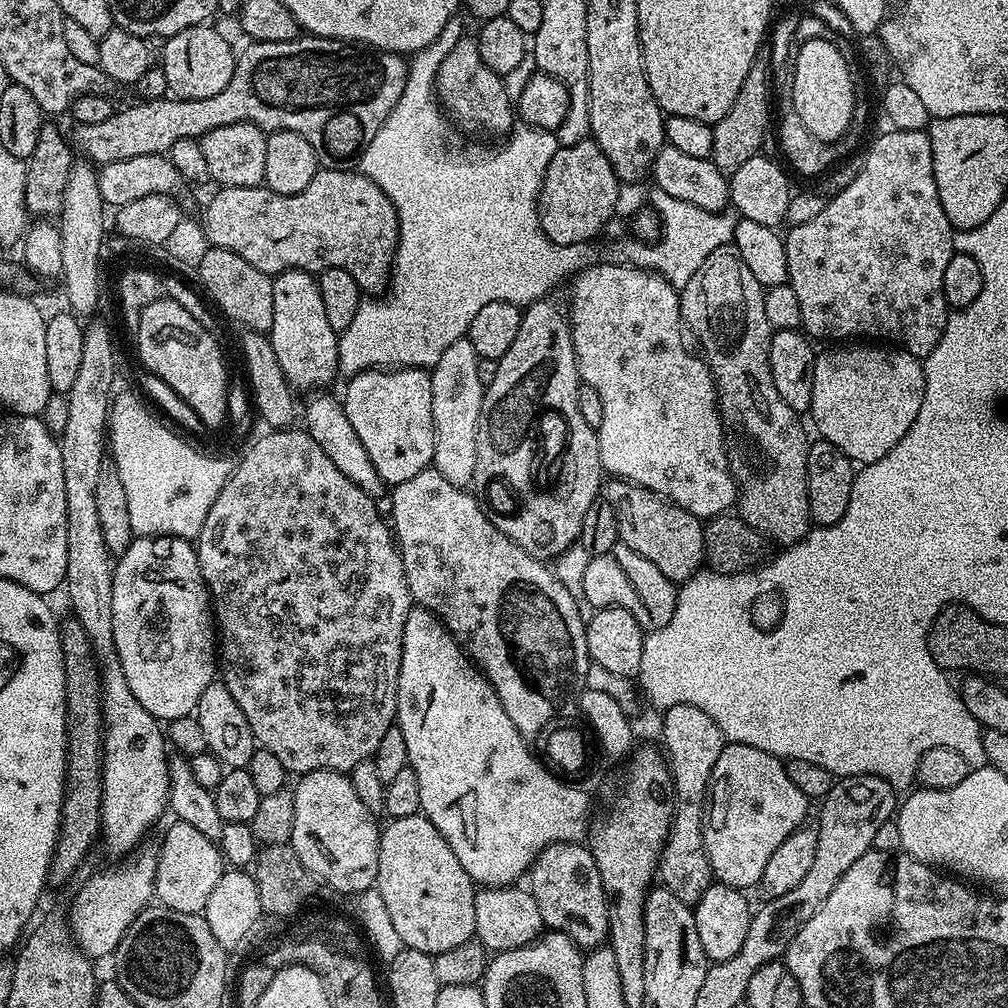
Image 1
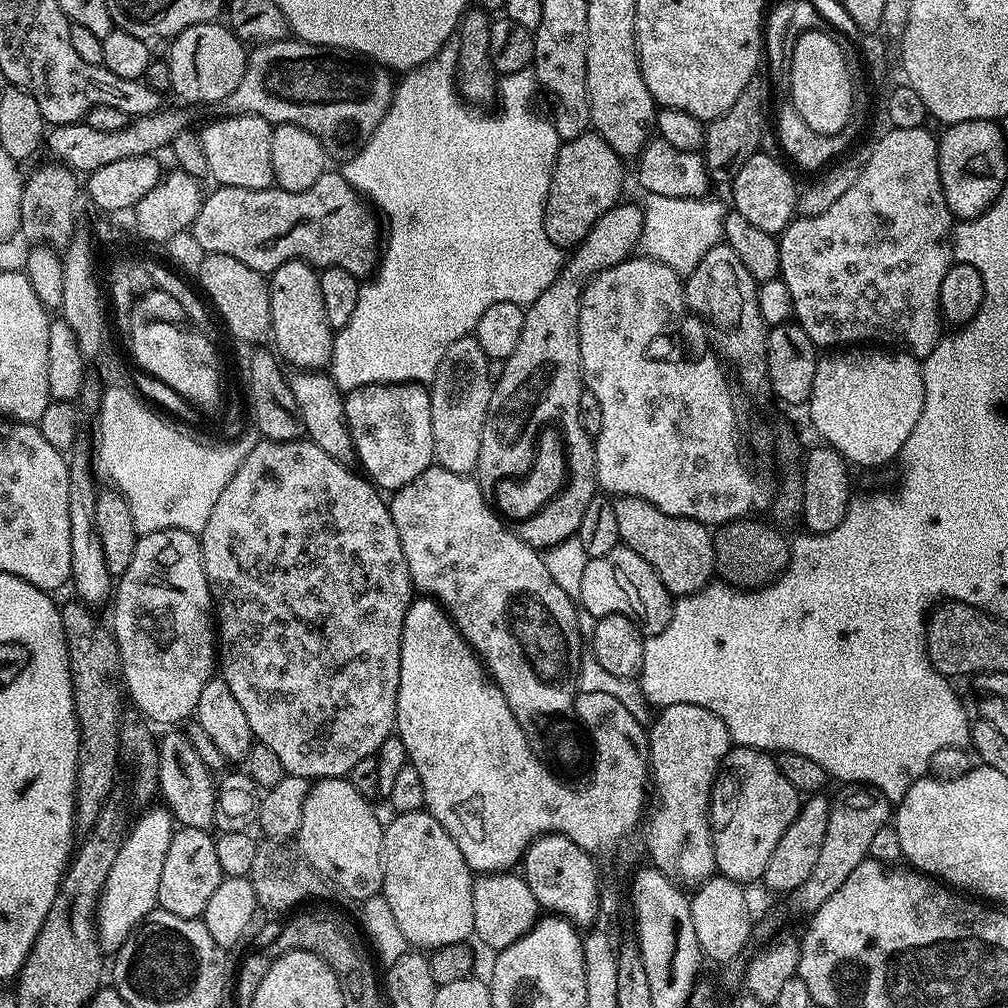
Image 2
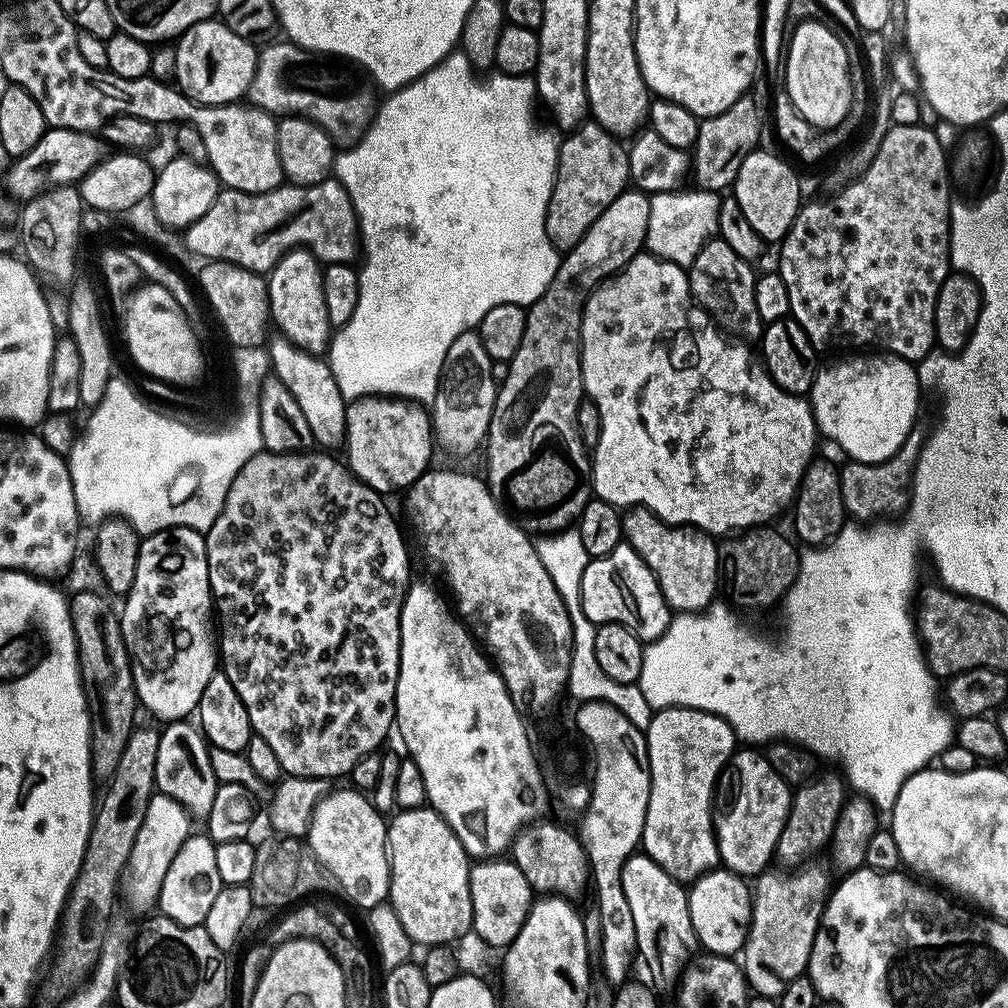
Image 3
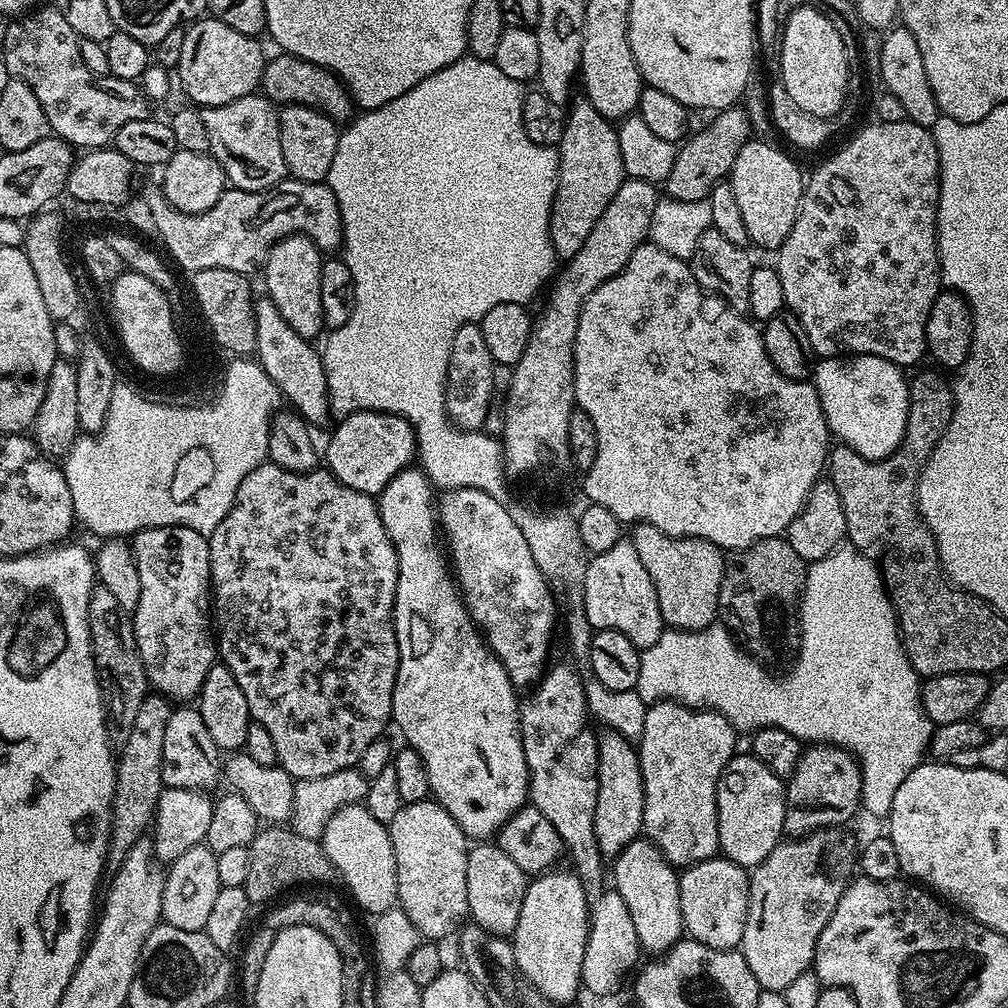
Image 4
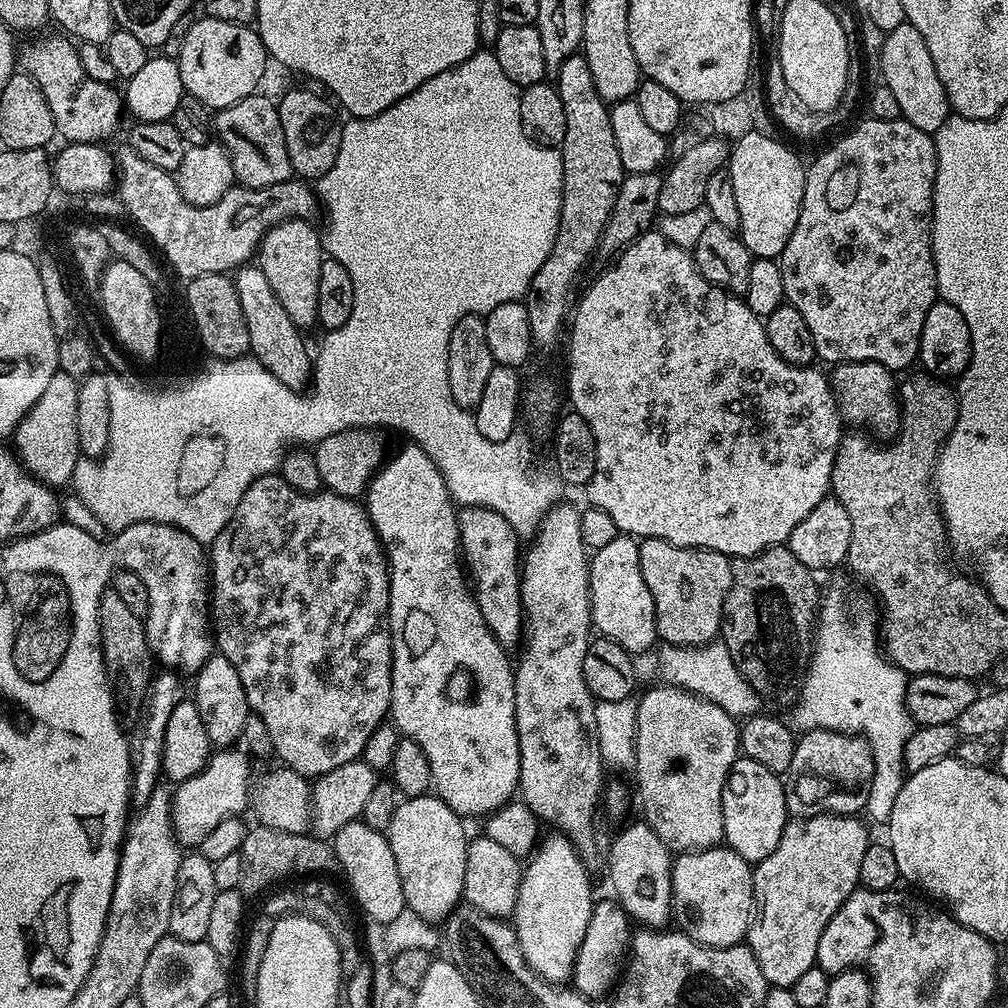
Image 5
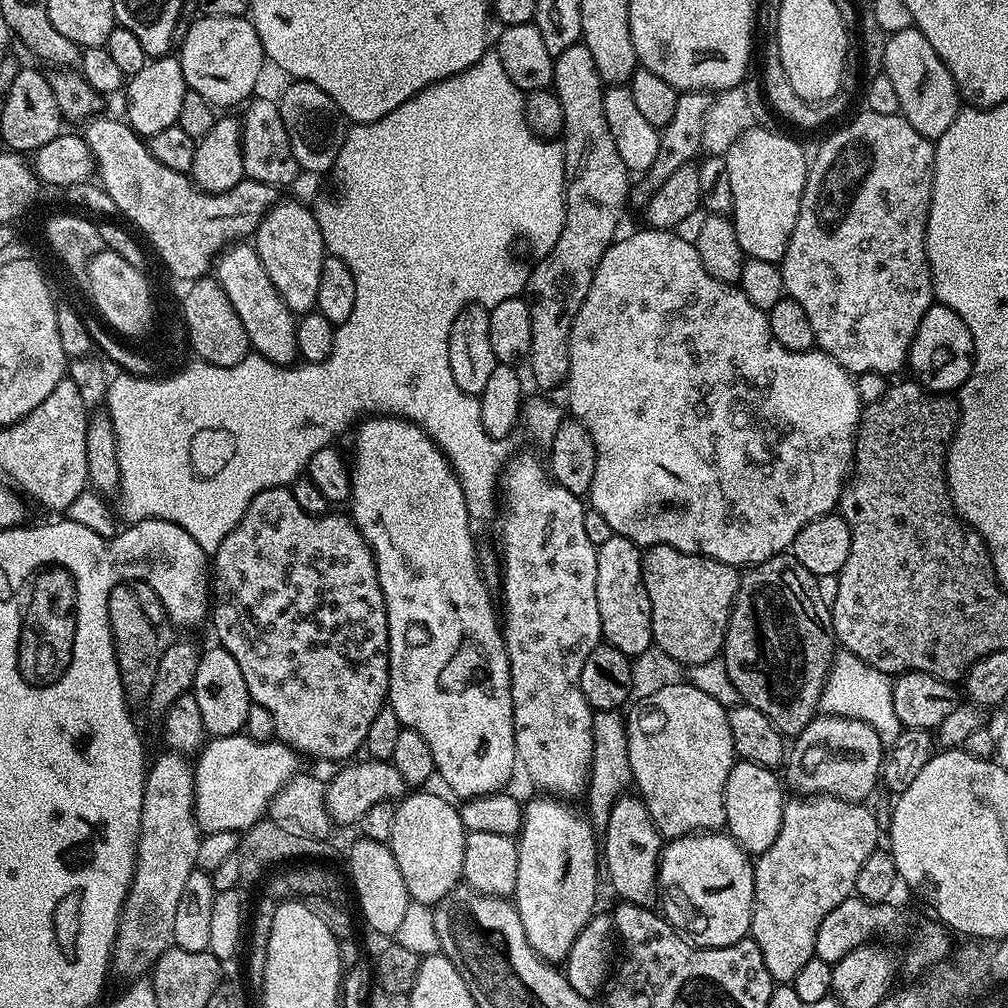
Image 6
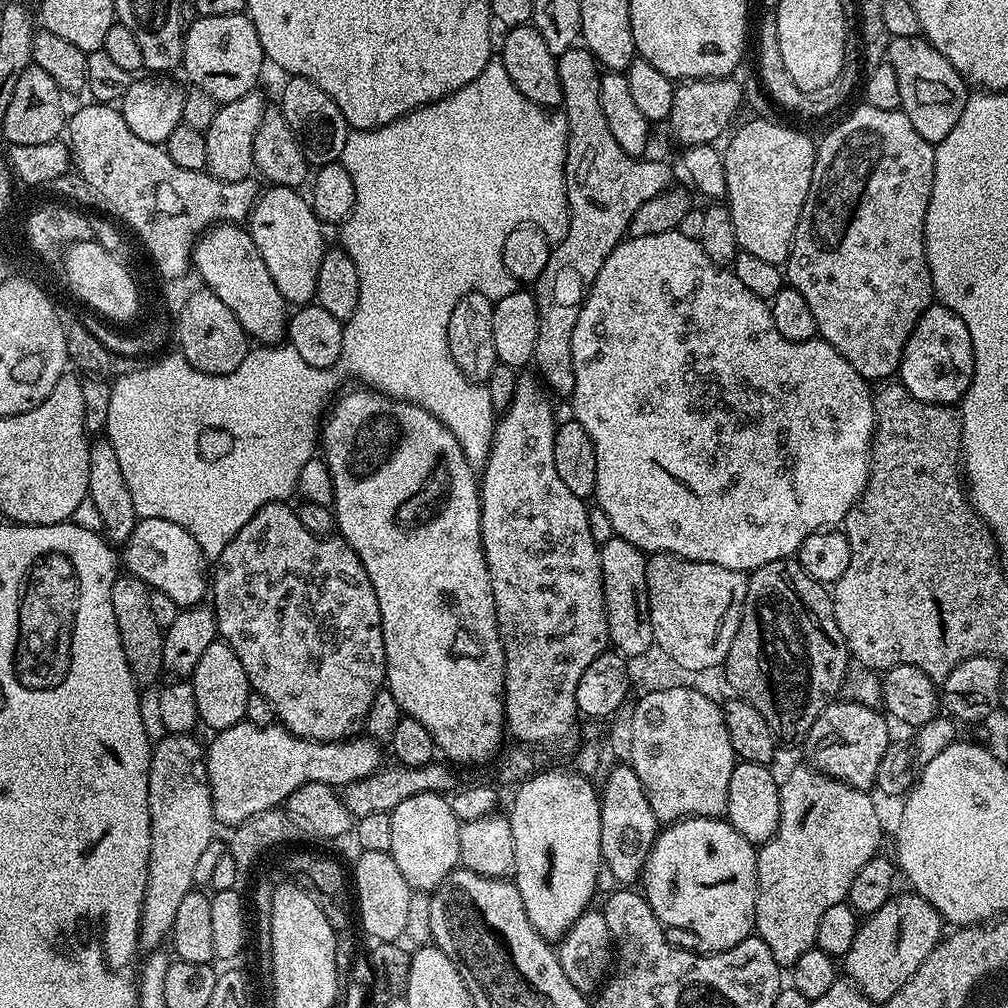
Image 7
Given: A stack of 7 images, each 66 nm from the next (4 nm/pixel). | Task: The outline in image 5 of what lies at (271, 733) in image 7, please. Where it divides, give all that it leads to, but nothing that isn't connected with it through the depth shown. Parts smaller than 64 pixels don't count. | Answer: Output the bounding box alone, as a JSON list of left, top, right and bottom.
[172,750,253,846]

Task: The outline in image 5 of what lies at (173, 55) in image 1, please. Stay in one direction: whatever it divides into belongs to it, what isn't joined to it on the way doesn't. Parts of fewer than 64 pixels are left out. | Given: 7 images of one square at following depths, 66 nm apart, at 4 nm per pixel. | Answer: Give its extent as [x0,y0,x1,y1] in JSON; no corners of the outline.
[178,18,270,110]

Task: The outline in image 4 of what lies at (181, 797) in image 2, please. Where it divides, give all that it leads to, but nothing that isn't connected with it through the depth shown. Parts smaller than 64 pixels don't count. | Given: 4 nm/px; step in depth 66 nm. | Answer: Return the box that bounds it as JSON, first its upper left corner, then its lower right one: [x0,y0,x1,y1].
[162,707,222,793]

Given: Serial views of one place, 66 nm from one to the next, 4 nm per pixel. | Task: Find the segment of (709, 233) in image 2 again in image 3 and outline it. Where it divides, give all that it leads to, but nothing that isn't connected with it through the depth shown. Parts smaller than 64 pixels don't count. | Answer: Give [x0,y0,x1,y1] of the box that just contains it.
[644,190,721,269]

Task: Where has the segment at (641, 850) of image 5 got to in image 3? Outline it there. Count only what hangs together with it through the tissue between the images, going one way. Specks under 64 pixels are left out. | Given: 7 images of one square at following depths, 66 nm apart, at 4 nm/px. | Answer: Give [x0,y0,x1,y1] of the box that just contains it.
[622,854,698,984]

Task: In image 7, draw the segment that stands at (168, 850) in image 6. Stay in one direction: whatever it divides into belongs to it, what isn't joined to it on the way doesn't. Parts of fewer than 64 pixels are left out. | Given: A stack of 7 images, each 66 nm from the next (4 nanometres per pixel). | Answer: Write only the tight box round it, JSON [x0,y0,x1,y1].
[139,734,214,950]

